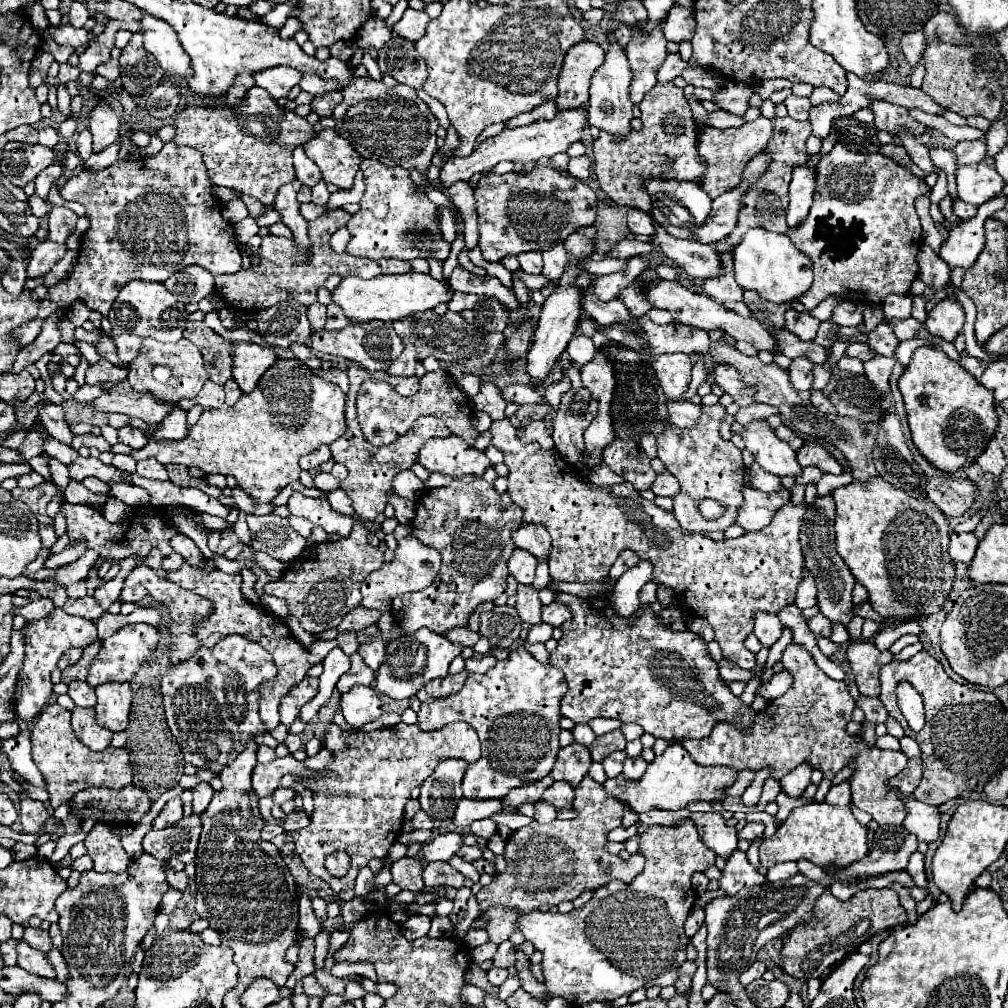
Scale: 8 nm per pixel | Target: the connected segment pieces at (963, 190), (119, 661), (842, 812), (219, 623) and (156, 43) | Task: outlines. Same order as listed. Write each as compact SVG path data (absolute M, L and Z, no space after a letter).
M985 160L977 164L959 166L955 170L955 178L959 188L959 198L973 206L981 206L991 198L999 196L1005 186L1005 180Z
M129 624L121 630L117 630L111 638L103 640L101 650L99 650L97 658L93 660L89 674L87 674L89 686L97 688L105 682L131 682L133 676L139 672L139 666L153 658L157 644L159 644L159 632L151 624Z
M809 802L795 808L789 818L779 824L777 832L759 846L763 868L771 868L787 860L809 860L823 870L833 866L847 868L849 864L861 860L867 852L867 828L855 820L849 806L831 806L827 802Z
M187 562L183 564L181 570L177 572L169 572L167 578L171 582L175 582L177 586L185 588L185 590L191 590L199 596L205 596L209 600L213 600L215 604L215 612L213 616L197 622L197 638L203 642L203 644L217 644L221 638L229 636L229 634L235 634L239 632L241 636L245 636L247 640L253 640L257 644L261 644L267 652L271 652L271 656L275 658L275 664L277 664L277 678L271 680L271 682L265 682L263 688L261 688L261 720L267 724L267 728L275 728L279 724L279 702L285 694L289 694L289 690L293 690L307 674L307 670L315 664L321 664L323 658L321 656L315 656L311 654L307 648L303 648L289 632L289 628L285 624L279 624L277 616L271 616L265 612L265 608L261 606L253 606L249 604L243 594L241 594L241 576L231 576L231 574L225 574L221 570L213 570L211 574L203 574L203 568L193 568L189 566Z
M149 14L139 20L139 26L145 38L145 50L155 56L155 60L169 76L177 76L183 84L187 84L191 60L181 48L177 32L173 32L173 28L169 28L169 24L165 24L163 20L157 20Z

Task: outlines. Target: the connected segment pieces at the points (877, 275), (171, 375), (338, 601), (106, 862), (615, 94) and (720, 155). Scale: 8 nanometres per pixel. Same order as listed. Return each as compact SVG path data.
M835 144L833 150L819 160L815 180L817 188L809 216L799 226L789 230L793 246L813 262L813 284L807 294L801 296L801 304L807 310L813 310L829 296L863 304L881 304L889 294L907 294L919 272L915 256L923 244L915 198L929 192L927 184L879 152L855 154L843 144Z
M181 338L177 344L163 344L157 340L143 340L145 348L141 350L141 356L129 366L129 384L139 394L153 394L157 400L165 404L177 404L181 398L195 398L203 384L209 380L209 374L203 366L203 358L197 346L193 346L189 340Z
M355 522L353 532L345 540L323 542L305 548L305 552L289 564L287 572L277 582L265 584L265 592L285 600L289 616L297 618L301 628L309 634L319 634L329 628L337 628L343 616L361 604L359 586L371 572L383 566L383 554L379 548L367 544L367 530Z
M97 822L85 838L87 854L93 858L95 872L125 872L133 862L129 854L123 850L119 836L111 832L105 822Z
M609 42L609 52L605 56L605 62L591 80L591 100L589 100L589 124L613 134L615 140L623 140L631 132L631 120L633 120L633 102L629 98L629 84L631 84L631 72L629 62L625 58L623 48L619 48L617 42Z
M759 116L753 122L745 122L741 128L727 128L727 130L705 128L699 134L697 150L699 150L699 156L707 164L699 186L709 194L711 200L715 200L715 196L721 196L733 190L741 182L745 164L763 150L763 146L769 142L769 136L773 136L773 124L769 118L763 118L763 116Z

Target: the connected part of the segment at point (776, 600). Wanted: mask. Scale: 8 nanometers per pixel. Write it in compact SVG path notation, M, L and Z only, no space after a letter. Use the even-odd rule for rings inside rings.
M509 418L491 424L491 444L503 452L505 464L511 470L507 492L513 504L523 510L521 522L541 524L553 538L549 556L553 580L605 580L617 556L623 550L633 550L641 560L653 564L651 582L675 590L687 612L709 622L723 658L745 670L753 670L756 655L743 646L743 640L753 632L755 612L765 610L779 614L785 606L795 602L803 570L799 528L805 504L795 506L789 502L777 510L767 528L715 542L701 534L685 532L671 512L643 500L629 482L615 486L579 482L575 470L557 456L555 448L543 450L537 442L519 442L517 430Z

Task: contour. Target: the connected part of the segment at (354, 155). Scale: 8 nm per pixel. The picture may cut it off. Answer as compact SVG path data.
M323 128L303 150L319 166L327 184L335 184L339 190L353 186L363 158L335 128Z

